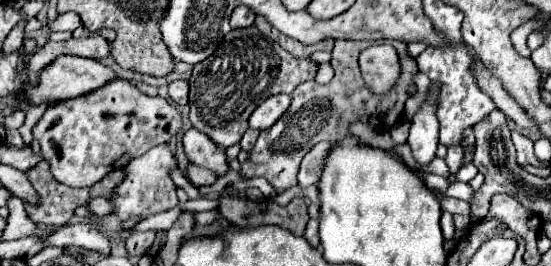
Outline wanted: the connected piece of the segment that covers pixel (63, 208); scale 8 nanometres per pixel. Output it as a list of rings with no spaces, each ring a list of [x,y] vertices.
[[[42,160],[42,162],[38,162],[34,168],[26,170],[26,176],[28,176],[30,184],[34,186],[34,190],[38,192],[38,196],[40,196],[40,204],[36,204],[38,210],[32,210],[32,206],[30,206],[28,202],[24,204],[26,214],[28,214],[28,218],[30,218],[32,222],[36,222],[36,224],[46,224],[46,226],[64,226],[64,224],[68,224],[70,218],[74,216],[74,208],[86,204],[90,198],[96,198],[96,196],[104,196],[104,198],[106,198],[106,196],[112,192],[112,188],[124,178],[122,170],[114,170],[112,174],[108,174],[108,178],[102,178],[100,182],[96,182],[96,186],[70,188],[70,186],[64,186],[64,184],[56,182],[56,178],[50,176],[50,168],[48,168],[48,162],[46,162],[46,160]]]

